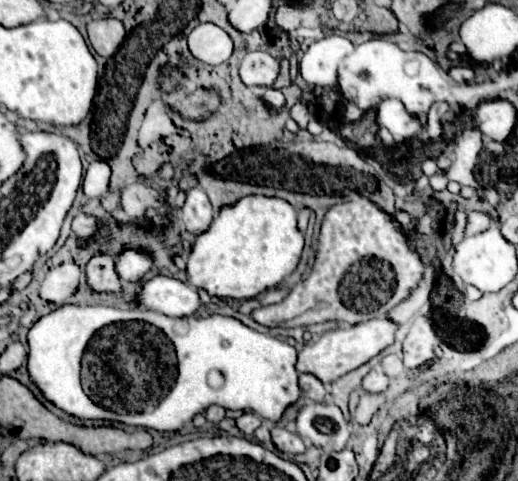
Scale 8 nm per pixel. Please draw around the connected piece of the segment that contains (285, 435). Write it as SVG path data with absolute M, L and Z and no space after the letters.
M272 428L272 442L274 446L282 452L282 454L288 454L288 456L296 456L296 454L302 454L306 450L304 442L300 436L296 436L294 432L288 432L284 428Z

